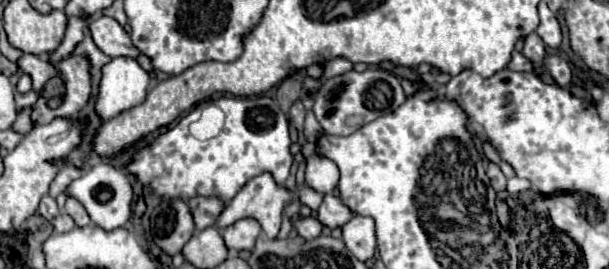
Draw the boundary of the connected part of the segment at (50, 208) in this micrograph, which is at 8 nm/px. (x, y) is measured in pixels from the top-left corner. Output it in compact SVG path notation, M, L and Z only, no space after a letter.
M42 196L40 200L40 206L38 206L38 214L46 220L52 220L56 214L58 214L58 206L56 206L56 200L52 196Z

